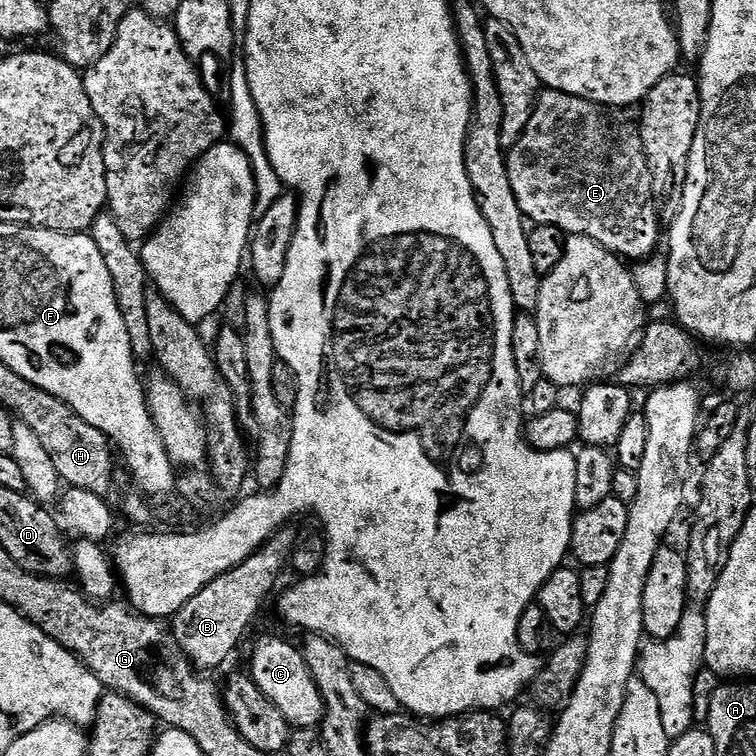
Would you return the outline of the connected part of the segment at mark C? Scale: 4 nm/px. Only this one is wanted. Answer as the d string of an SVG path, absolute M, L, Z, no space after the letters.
M264 636L252 648L252 681L288 720L293 729L316 728L324 719L324 699L310 674L304 653L276 636Z

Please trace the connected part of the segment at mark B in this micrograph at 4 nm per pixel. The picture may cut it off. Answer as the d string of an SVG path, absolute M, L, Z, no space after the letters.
M285 526L263 547L250 554L240 565L228 573L214 578L209 585L188 602L170 620L170 635L185 660L197 670L220 668L240 644L244 631L260 612L260 603L272 592L280 571L289 563L297 533Z

